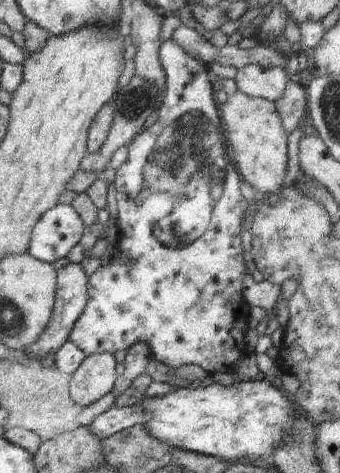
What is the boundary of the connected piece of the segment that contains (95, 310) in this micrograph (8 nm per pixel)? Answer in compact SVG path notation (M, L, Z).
M170 38L161 43L159 47L159 58L164 73L167 75L167 83L163 93L163 101L158 113L157 122L149 129L143 129L129 144L128 158L126 163L116 170L115 188L117 197L118 220L117 228L120 233L119 241L116 243L115 251L107 265L100 266L90 277L88 277L88 301L81 316L72 326L69 339L76 344L84 353L92 354L111 353L124 351L132 347L136 342L147 343L151 349L152 359L166 364L168 368L177 368L185 365L201 367L206 373L231 373L235 374L234 363L242 356L252 353L248 347L245 337L247 334L249 309L251 306L243 296L244 277L251 275L249 266L244 262L243 249L240 241L240 221L242 213L248 208L248 201L242 196L240 183L243 181L241 175L236 172L232 156L230 155L227 136L224 132L224 123L212 99L213 79L208 73L209 68L200 61L189 56L174 40Z

